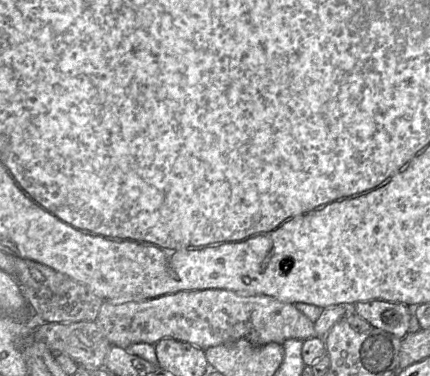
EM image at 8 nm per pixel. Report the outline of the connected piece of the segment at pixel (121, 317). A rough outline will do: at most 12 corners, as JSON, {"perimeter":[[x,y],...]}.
{"perimeter":[[226,289],[103,302],[112,346],[316,336],[293,303]]}

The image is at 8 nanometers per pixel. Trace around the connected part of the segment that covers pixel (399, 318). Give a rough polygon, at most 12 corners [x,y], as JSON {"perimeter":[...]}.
{"perimeter":[[384,300],[358,302],[350,311],[400,339],[412,308]]}

